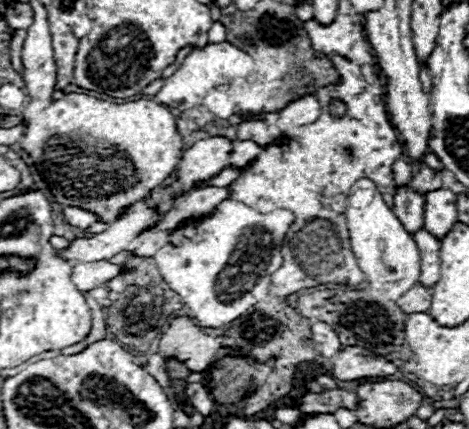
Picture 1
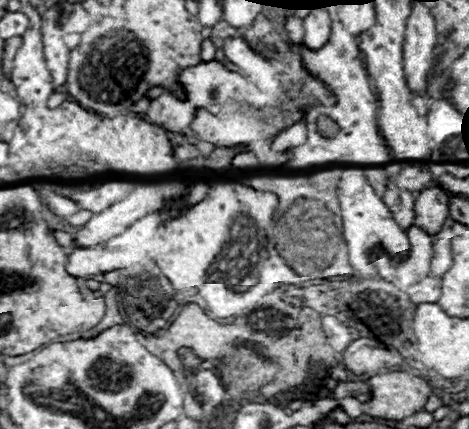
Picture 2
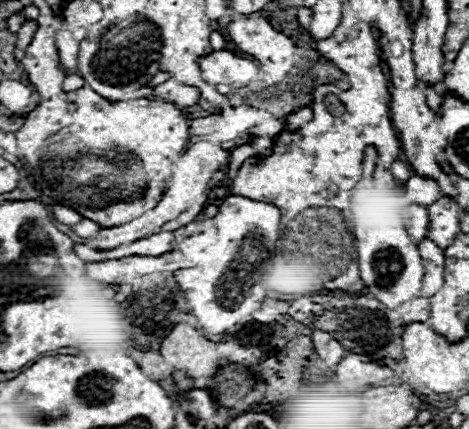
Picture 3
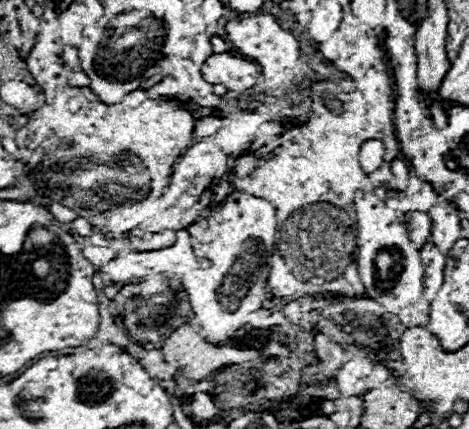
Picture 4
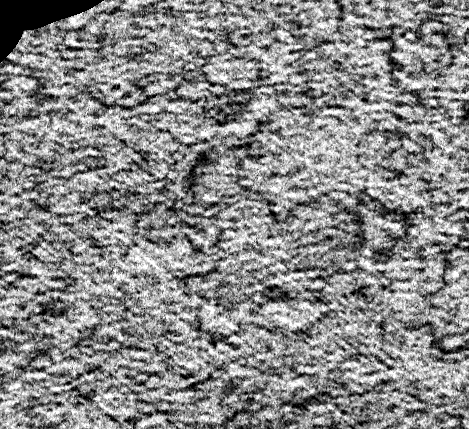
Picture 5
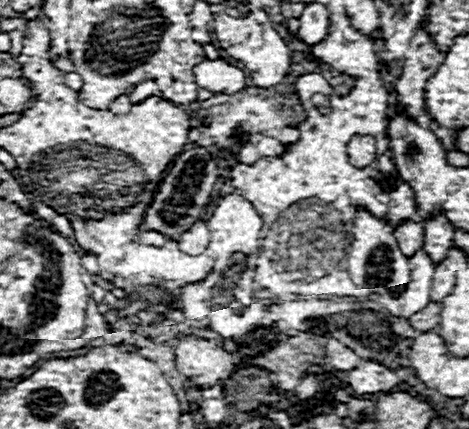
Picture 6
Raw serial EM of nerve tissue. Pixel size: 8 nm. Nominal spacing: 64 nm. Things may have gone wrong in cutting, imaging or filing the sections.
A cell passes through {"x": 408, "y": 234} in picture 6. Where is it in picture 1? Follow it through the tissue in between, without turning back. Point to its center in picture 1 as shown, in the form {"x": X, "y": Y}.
{"x": 410, "y": 206}

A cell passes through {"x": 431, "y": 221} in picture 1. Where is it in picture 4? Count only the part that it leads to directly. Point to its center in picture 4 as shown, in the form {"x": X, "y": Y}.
{"x": 445, "y": 218}

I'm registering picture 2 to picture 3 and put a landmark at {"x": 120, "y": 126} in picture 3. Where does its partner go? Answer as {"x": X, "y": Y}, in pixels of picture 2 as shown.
{"x": 111, "y": 146}

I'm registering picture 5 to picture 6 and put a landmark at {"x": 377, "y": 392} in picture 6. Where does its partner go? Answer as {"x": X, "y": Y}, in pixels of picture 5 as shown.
{"x": 366, "y": 393}

